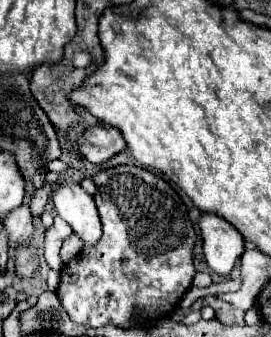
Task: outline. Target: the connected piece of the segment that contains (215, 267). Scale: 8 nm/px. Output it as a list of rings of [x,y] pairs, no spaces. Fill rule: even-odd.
[[[210,213],[200,217],[200,231],[208,267],[222,277],[228,277],[236,259],[244,253],[242,235],[228,221]]]

